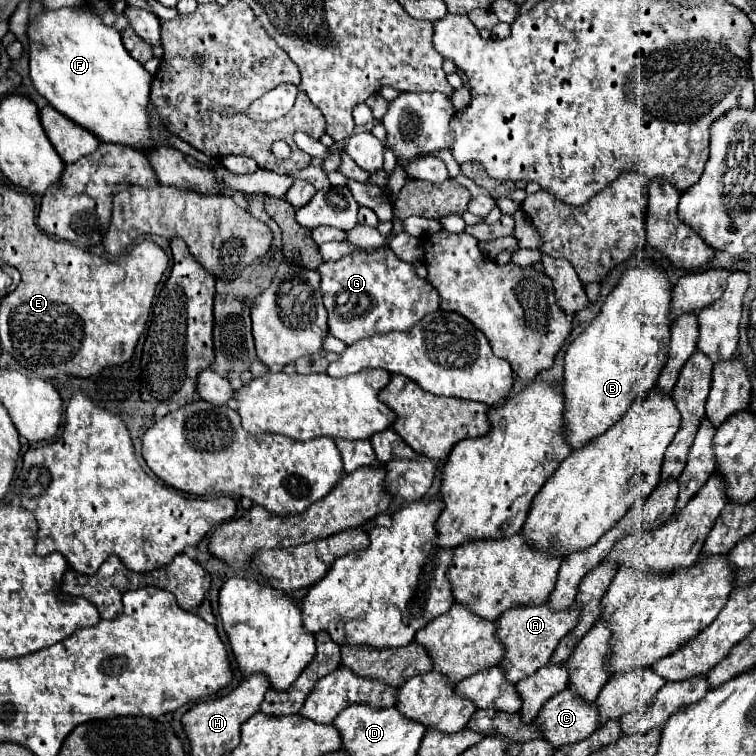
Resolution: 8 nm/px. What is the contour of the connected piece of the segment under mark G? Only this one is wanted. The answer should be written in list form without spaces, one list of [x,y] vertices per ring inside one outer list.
[[[389,247],[353,251],[337,261],[325,261],[317,271],[321,275],[323,305],[329,313],[329,333],[347,345],[375,333],[407,331],[439,307],[437,289],[419,279],[413,265],[401,261]]]

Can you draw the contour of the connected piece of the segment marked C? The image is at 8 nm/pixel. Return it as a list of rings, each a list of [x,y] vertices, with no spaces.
[[[567,687],[543,705],[537,723],[543,729],[543,737],[553,747],[561,747],[589,737],[599,725],[599,709],[595,701],[583,701]]]

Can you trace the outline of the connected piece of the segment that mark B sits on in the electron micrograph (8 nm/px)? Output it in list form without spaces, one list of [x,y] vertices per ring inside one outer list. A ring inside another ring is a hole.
[[[655,261],[627,269],[617,287],[607,295],[599,315],[567,347],[565,353],[565,429],[573,449],[605,433],[633,399],[645,397],[669,353],[671,287],[667,273]]]

